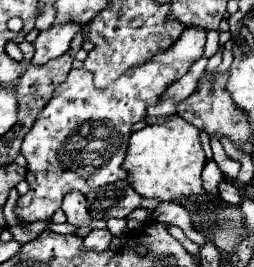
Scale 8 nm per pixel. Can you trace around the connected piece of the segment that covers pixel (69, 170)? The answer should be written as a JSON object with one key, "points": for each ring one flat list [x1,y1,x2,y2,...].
{"points":[[198,26,186,28,178,42,166,52,142,64,142,68,134,68,130,76,120,76,120,80,106,90,96,90,90,72,84,68,72,70,22,142,22,156,28,162,26,182,30,184,30,192,18,198,16,216,26,222,48,222,52,214,62,208,62,198,68,192,78,190,88,194,104,184,126,178,128,172,122,168,122,162,128,150,132,124,140,122,146,116,146,108,156,104,158,96,202,58,206,32,206,28]]}

